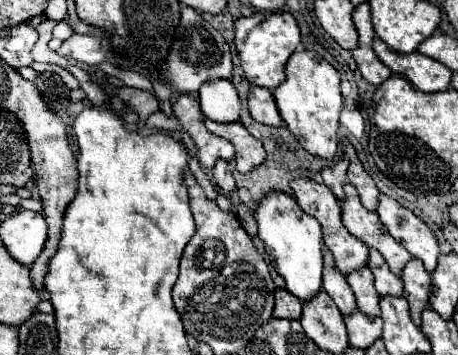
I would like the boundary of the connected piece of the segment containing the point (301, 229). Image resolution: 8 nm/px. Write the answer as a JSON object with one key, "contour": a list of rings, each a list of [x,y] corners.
{"contour":[[[272,191],[264,195],[258,209],[254,211],[254,219],[258,225],[258,237],[264,243],[264,249],[276,267],[276,271],[284,277],[286,289],[292,291],[300,301],[312,299],[322,287],[322,229],[320,223],[306,215],[292,195],[282,191]]]}

